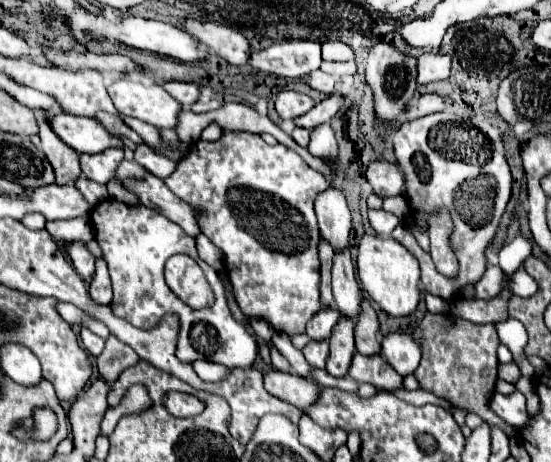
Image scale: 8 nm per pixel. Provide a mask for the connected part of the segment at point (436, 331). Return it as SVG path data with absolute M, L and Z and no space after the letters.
M426 312L420 326L412 332L412 338L420 344L422 350L422 362L414 372L420 388L448 400L452 406L478 414L488 424L502 426L508 436L516 434L516 430L504 424L488 406L494 394L494 384L498 380L496 348L500 340L494 324L474 324L464 318L450 318L448 314Z

